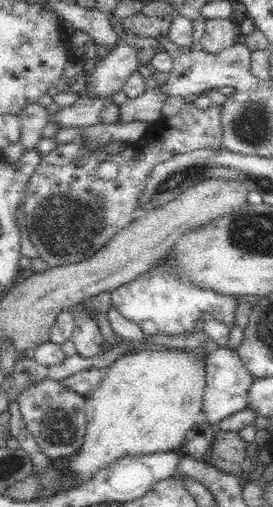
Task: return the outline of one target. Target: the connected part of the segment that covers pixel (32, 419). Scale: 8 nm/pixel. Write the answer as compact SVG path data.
M45 379L21 389L16 402L26 430L34 436L37 445L50 460L81 452L86 435L86 396L67 389L58 380Z

